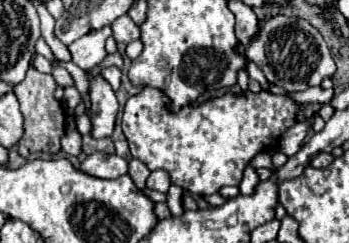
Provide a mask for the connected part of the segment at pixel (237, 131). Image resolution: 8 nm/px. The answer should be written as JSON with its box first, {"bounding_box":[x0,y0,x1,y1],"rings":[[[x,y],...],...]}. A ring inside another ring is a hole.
{"bounding_box":[123,89,299,195],"rings":[[[141,89],[125,105],[123,133],[135,159],[143,161],[151,171],[167,171],[171,183],[193,195],[213,195],[225,185],[239,185],[243,169],[253,155],[273,147],[295,125],[295,111],[299,109],[289,97],[267,91],[259,95],[247,91],[239,97],[227,93],[199,107],[187,105],[179,113],[169,113],[165,105],[165,93],[159,89]]]}

